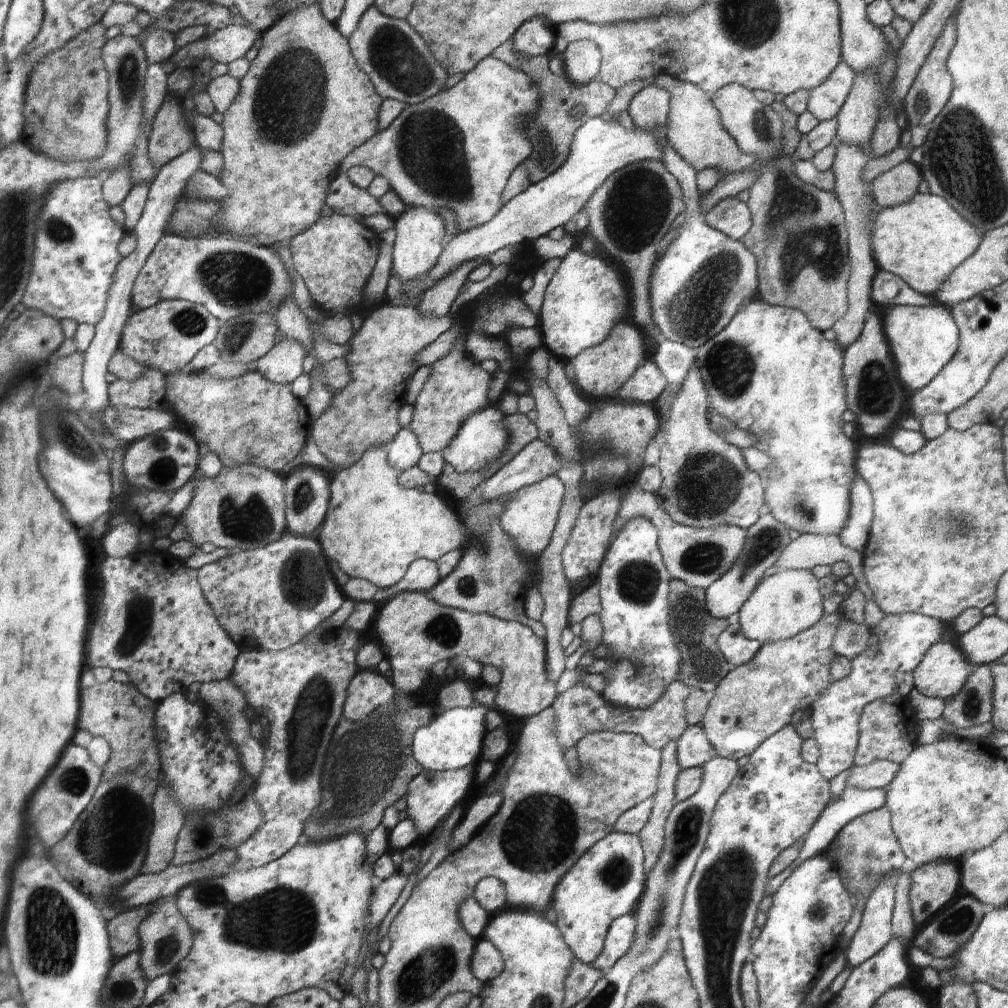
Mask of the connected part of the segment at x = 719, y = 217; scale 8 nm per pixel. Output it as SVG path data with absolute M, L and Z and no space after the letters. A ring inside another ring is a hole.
M737 197L718 201L707 213L706 221L732 240L741 241L752 226L752 215L747 203Z

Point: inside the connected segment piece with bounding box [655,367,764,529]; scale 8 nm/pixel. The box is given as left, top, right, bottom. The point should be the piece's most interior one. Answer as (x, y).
(706, 482)

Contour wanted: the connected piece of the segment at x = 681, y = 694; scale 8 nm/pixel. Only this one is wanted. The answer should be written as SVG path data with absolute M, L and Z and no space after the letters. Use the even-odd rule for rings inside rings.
M677 680L662 698L662 701L646 710L637 708L624 708L612 704L604 692L596 692L584 684L577 684L560 693L552 708L556 715L556 740L564 750L578 745L588 734L598 731L616 733L635 733L643 736L656 749L666 748L668 744L675 743L682 738L682 734L692 724L688 724L687 700L690 698L691 687Z

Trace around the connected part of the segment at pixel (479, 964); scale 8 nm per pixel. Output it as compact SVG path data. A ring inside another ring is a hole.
M481 939L475 943L471 968L480 981L487 983L494 980L504 970L504 958L491 942Z

